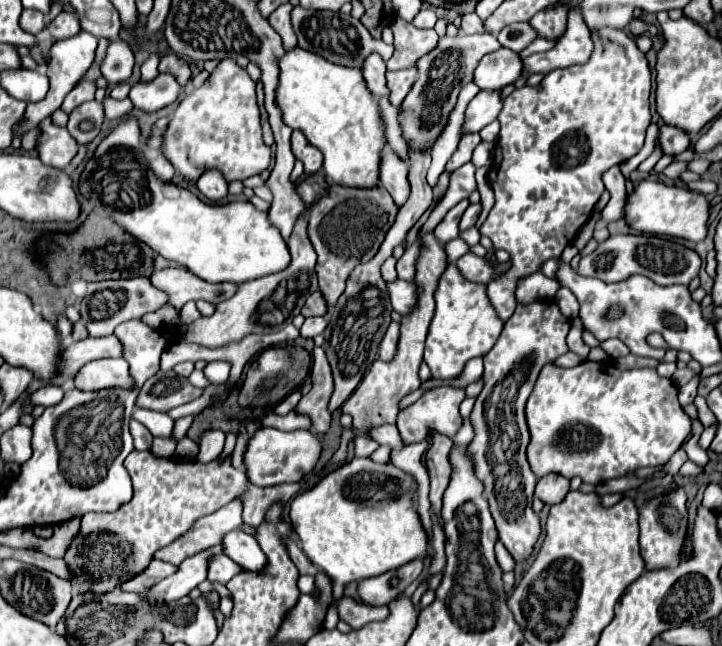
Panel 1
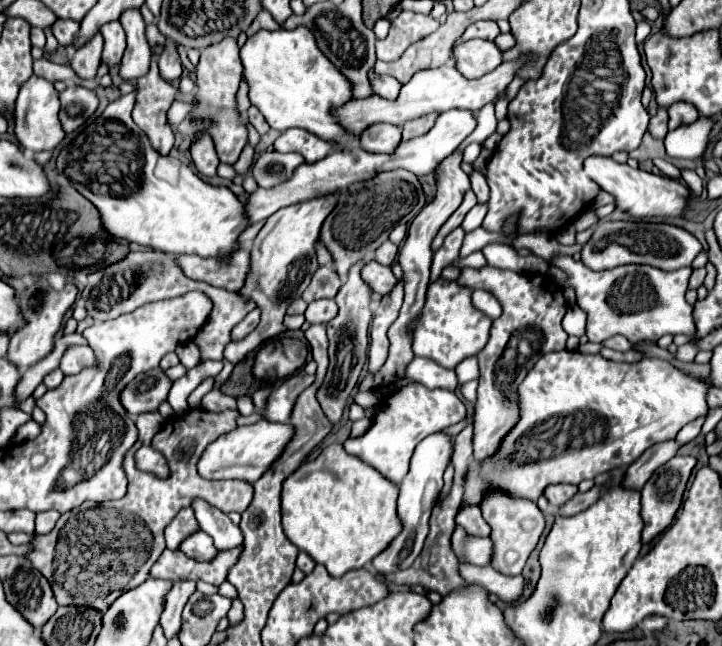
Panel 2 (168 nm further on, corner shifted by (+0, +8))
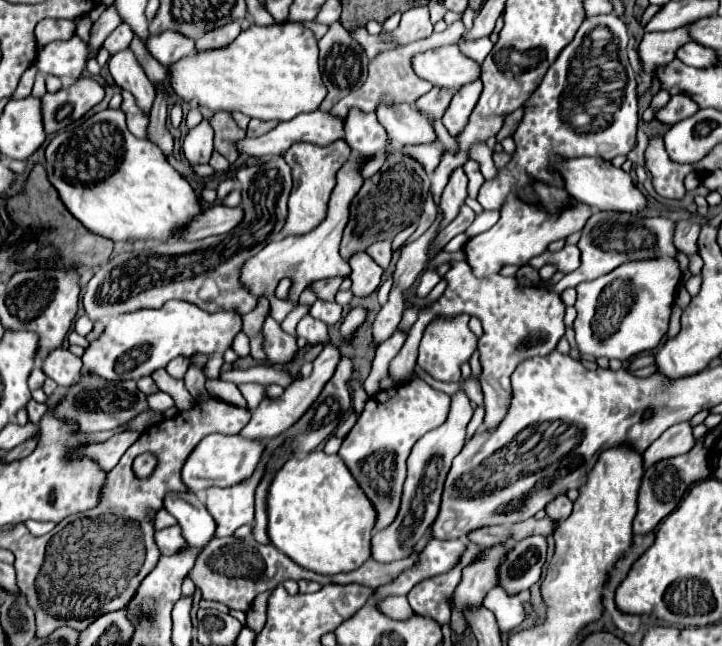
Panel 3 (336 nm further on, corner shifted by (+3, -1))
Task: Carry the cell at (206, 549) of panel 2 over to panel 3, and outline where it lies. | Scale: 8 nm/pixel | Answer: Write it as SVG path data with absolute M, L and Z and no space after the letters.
M179 525L157 531L155 541L159 543L163 555L173 555L175 551L183 551L183 547L189 547L187 539L183 539L183 531L179 531Z

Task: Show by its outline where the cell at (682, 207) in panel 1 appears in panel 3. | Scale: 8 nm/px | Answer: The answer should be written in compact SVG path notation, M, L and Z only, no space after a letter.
M579 157L579 159L569 159L565 163L555 161L555 167L561 171L565 179L567 193L593 209L599 211L617 211L617 213L641 213L647 209L649 201L645 193L635 185L633 177L625 173L623 169L617 169L611 165L611 161L599 159L599 157Z

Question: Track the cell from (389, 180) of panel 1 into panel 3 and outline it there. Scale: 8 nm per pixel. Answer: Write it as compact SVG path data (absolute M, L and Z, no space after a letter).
M353 109L345 119L345 141L353 153L371 157L387 149L387 131L373 113Z

